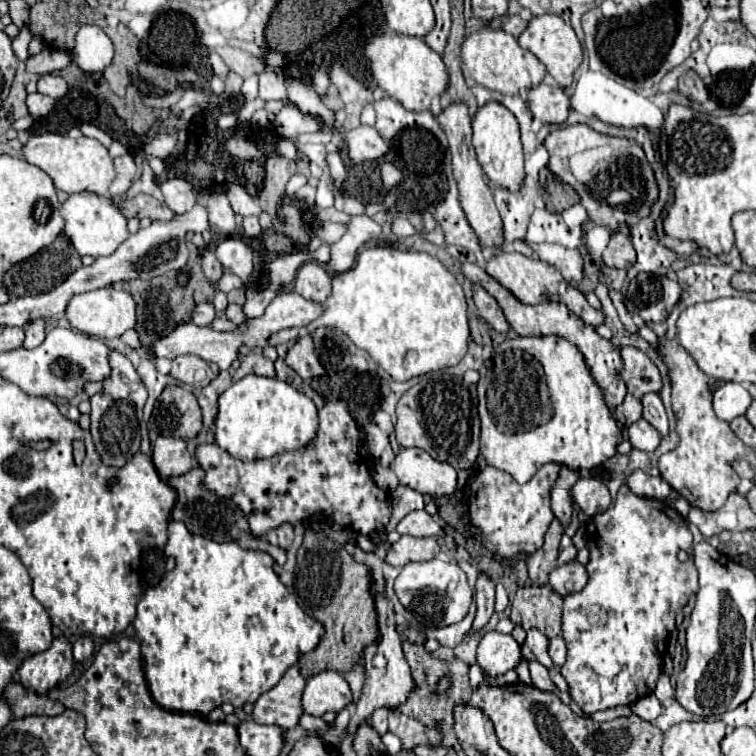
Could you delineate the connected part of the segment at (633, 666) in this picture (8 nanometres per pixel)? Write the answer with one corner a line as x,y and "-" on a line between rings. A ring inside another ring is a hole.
626,482
620,486
618,490
618,498
616,502
606,510
606,512
600,512
596,516
590,518
588,522
588,530
586,530
586,546
590,550
590,562
586,566
588,570
588,584
582,592
576,592
576,594
570,594
564,598
564,614
562,614
562,636
566,640
566,646
568,646
568,658
562,666
562,676
564,680
568,682
568,688
570,688
570,696
572,700
586,712
586,714
592,714
592,712
598,712
598,710
606,710
606,708
614,708
614,706
630,706
634,704
638,698
642,696
648,696
654,692
656,688
656,682
662,674
662,660
664,660
664,654
666,654
666,640
668,640
668,632
674,630
674,618
676,614
680,612
680,608
688,602
688,598
692,594
696,594
698,590
698,572
694,568
694,562
680,562
678,560
678,552
680,550
686,550
690,552
692,550
692,532
688,528
688,522
686,518
682,518
672,506
666,506
664,502
658,502
658,500
650,500
650,498
642,498
642,496
636,496
628,486

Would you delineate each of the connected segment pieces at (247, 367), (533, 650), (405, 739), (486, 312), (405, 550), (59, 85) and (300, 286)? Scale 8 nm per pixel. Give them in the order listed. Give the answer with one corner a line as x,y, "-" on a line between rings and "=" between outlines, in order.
252,350
242,358
240,368
234,372
232,378
236,382
236,380
244,378
246,374
258,374
258,376
270,376
272,378
274,376
274,364
272,364
272,360
262,356
262,350
=
530,630
528,632
528,636
526,636
526,642
524,642
524,646
522,646
522,656
526,658
526,660
538,660
540,664
544,664
546,668
554,668
554,662
552,662
552,658
550,658
550,654
548,654
548,650
546,650
546,646
548,646
548,638
542,634
542,632
538,632
538,630
=
390,710
390,732
402,740
402,748
406,750
412,750
416,744
434,746
440,742
438,730
426,730
414,718
400,714
400,710
=
474,286
474,304
480,312
480,316
496,330
496,332
508,332
510,326
502,314
502,308
498,306
496,298
486,294
486,290
482,290
482,286
=
400,536
396,544
390,546
386,554
386,562
392,566
404,566
408,562
422,562
432,560
440,552
436,538
414,538
414,536
=
44,74
38,80
38,92
46,94
46,96
52,96
52,98
58,100
58,98
62,98
68,92
68,84
60,76
=
310,260
300,266
298,276
294,280
294,290
304,298
324,302
330,296
330,282
332,274
316,260

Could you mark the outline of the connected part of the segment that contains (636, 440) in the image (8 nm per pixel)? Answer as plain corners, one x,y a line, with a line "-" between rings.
640,418
628,428
628,438
634,448
644,450
644,452
654,452
660,444
658,430
652,424
648,424
644,418

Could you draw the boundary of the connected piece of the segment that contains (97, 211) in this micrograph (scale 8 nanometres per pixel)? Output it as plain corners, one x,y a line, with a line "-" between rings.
72,194
62,204
62,218
66,220
64,234
70,238
72,246
80,256
108,256
112,254
130,234
126,230
126,218
112,206
110,198
96,194

